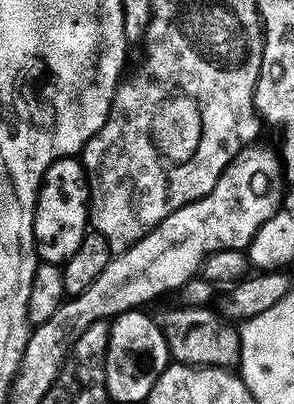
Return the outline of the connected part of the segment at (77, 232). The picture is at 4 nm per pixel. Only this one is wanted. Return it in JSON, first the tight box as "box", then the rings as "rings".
{"box":[33,156,89,265],"rings":[[[64,156],[47,166],[37,192],[37,205],[33,211],[33,242],[37,245],[38,257],[44,263],[64,265],[65,261],[79,250],[89,222],[89,180],[80,159]]]}

